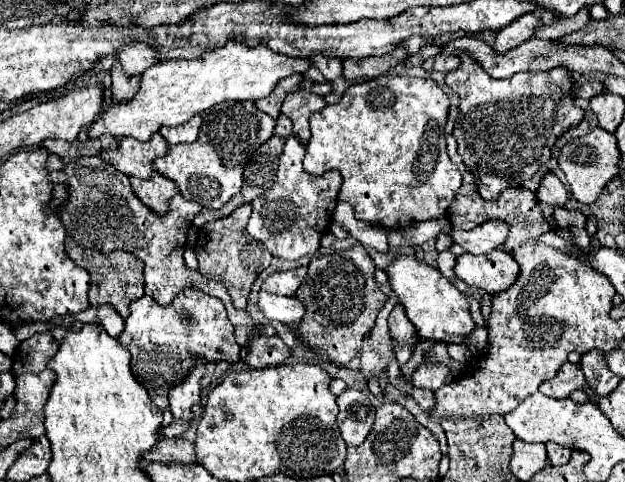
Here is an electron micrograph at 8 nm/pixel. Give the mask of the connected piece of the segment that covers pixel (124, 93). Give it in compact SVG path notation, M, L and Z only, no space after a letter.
M115 60L111 68L112 76L112 102L128 101L138 91L141 76L129 76L122 69L118 60Z

